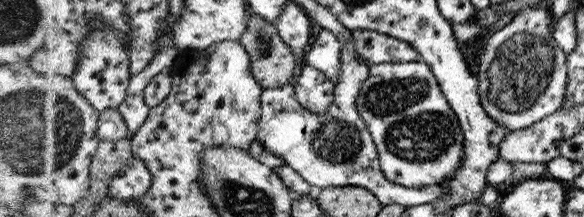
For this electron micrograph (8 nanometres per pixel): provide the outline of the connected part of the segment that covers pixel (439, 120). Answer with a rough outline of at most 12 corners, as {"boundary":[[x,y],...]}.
{"boundary":[[421,60],[367,63],[357,111],[384,175],[409,188],[460,170],[464,144]]}

